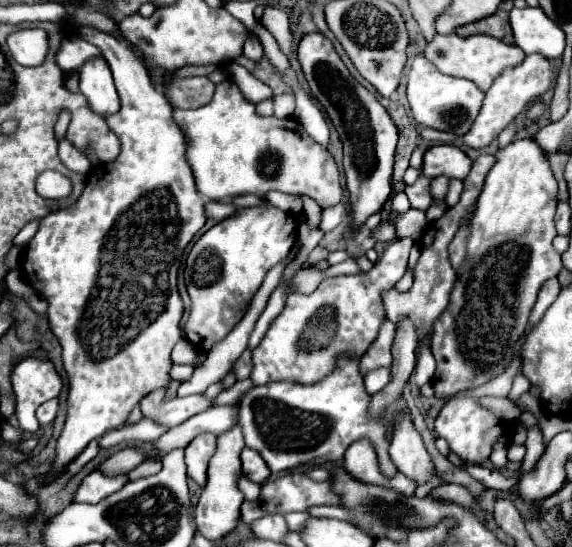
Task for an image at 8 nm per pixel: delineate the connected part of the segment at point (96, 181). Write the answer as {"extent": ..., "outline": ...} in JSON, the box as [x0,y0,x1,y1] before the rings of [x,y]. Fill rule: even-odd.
{"extent":[22,26,206,484],"outline":[[[88,26],[80,28],[80,36],[102,50],[102,56],[104,56],[104,60],[108,60],[108,66],[110,66],[110,70],[114,74],[114,84],[116,84],[116,90],[120,94],[122,108],[120,108],[118,114],[108,116],[106,122],[108,122],[110,130],[120,138],[120,148],[122,150],[120,150],[120,156],[114,162],[110,162],[110,164],[96,164],[88,172],[86,188],[84,188],[82,196],[78,198],[76,204],[72,204],[66,210],[60,210],[56,214],[50,214],[50,216],[46,216],[40,222],[40,230],[30,240],[30,244],[26,246],[24,260],[22,260],[24,280],[28,280],[50,304],[48,306],[48,320],[50,320],[52,332],[56,334],[56,338],[62,344],[62,362],[64,362],[64,370],[66,370],[66,376],[68,376],[68,412],[66,412],[66,424],[64,424],[64,430],[62,430],[62,434],[58,438],[58,444],[56,444],[56,460],[54,460],[50,472],[44,476],[46,484],[54,484],[56,480],[60,480],[62,474],[64,474],[66,464],[70,464],[88,446],[90,440],[100,438],[108,430],[116,430],[116,428],[124,426],[124,422],[128,420],[130,410],[148,392],[152,392],[152,390],[156,390],[160,386],[168,386],[170,384],[170,376],[168,376],[168,370],[172,366],[170,352],[172,352],[174,344],[182,338],[180,318],[182,318],[182,312],[184,312],[184,306],[182,306],[182,300],[180,300],[180,294],[178,294],[178,288],[176,288],[176,274],[178,274],[178,266],[180,266],[184,248],[194,238],[194,234],[206,224],[206,214],[204,214],[204,204],[206,202],[204,202],[202,196],[198,196],[198,190],[196,190],[196,184],[194,184],[196,182],[194,180],[194,172],[192,172],[192,168],[190,168],[190,164],[186,160],[184,132],[174,122],[174,118],[172,118],[172,106],[168,104],[168,100],[164,98],[164,94],[158,88],[152,86],[150,74],[148,74],[144,62],[140,62],[134,56],[134,52],[132,52],[132,48],[130,48],[130,44],[126,40],[118,40],[118,38],[106,34],[106,32],[100,32],[100,30],[94,30],[94,28],[88,28]],[[172,196],[176,200],[178,220],[172,220]]]}

